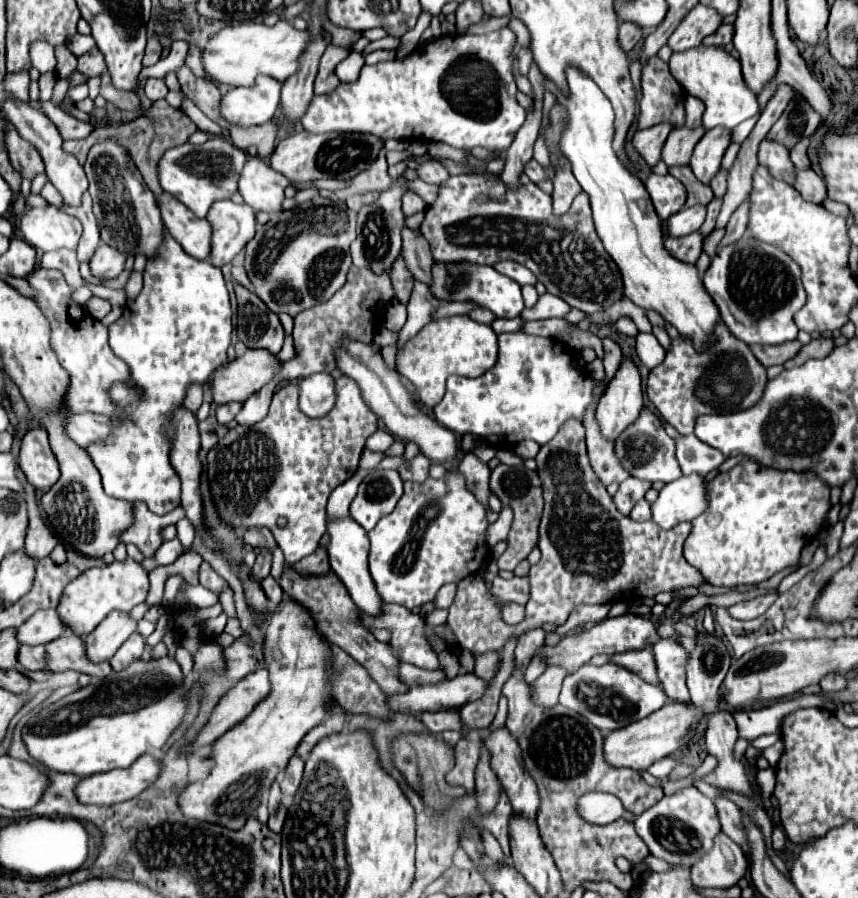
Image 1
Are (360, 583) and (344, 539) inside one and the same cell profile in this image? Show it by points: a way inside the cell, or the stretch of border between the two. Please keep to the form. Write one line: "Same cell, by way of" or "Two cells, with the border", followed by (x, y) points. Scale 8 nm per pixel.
Same cell, by way of (363, 578), (355, 566)

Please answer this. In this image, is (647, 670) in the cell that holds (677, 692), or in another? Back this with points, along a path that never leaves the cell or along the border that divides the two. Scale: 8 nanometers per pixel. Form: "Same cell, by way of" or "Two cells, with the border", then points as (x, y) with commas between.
Two cells, with the border (652, 648), (653, 653), (655, 654), (657, 673), (659, 679), (661, 680), (662, 687)

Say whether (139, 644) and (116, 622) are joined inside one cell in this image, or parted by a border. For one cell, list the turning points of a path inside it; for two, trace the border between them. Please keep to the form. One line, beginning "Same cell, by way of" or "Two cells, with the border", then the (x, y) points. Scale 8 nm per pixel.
Two cells, with the border (109, 662), (115, 656), (115, 653), (117, 653), (119, 647), (121, 647), (121, 645), (123, 645), (123, 643), (125, 643), (125, 641), (136, 632)

